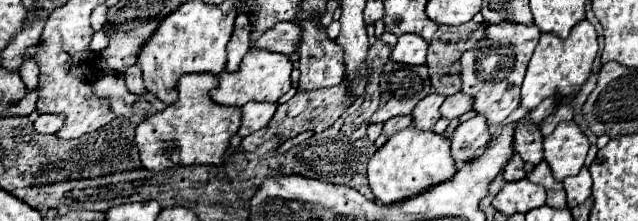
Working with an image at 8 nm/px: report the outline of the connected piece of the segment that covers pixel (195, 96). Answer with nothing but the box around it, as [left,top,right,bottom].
[136,74,240,172]

